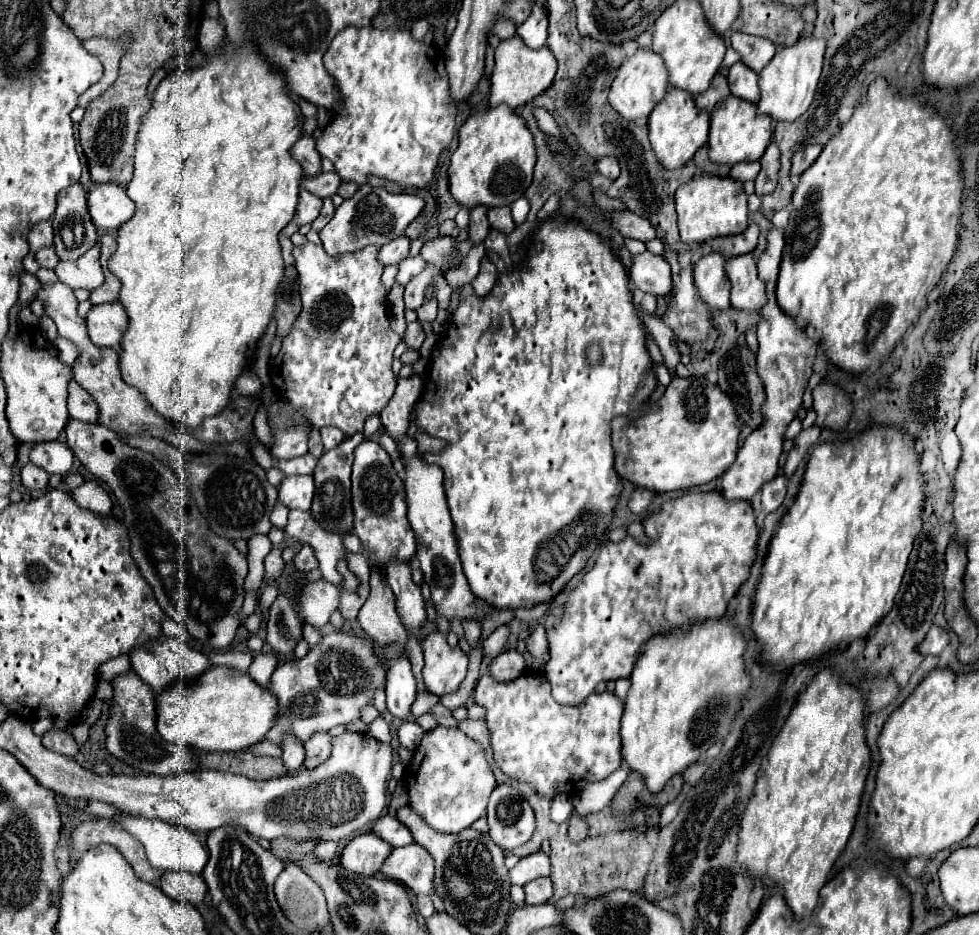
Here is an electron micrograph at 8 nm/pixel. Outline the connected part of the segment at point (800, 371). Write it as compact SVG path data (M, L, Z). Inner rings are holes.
M772 227L768 233L768 245L758 259L758 277L766 283L766 297L768 297L766 305L760 311L760 323L756 329L758 343L760 343L760 349L756 355L758 375L762 377L764 387L766 387L766 403L762 407L766 419L758 431L748 435L748 439L744 441L744 445L738 451L734 465L722 475L722 495L730 501L734 501L734 499L750 501L754 497L754 493L762 489L764 483L768 483L770 479L776 477L778 459L782 455L786 425L796 417L796 411L802 405L802 395L804 395L808 381L813 374L812 361L814 361L814 355L818 349L818 341L814 337L808 337L808 333L798 327L796 319L786 315L776 303L774 291L776 291L782 247L784 247L784 229Z

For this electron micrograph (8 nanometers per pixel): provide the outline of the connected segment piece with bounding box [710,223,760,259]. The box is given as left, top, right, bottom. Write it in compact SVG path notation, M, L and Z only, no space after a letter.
M750 223L748 229L742 235L712 239L710 241L710 251L718 251L726 259L734 257L734 255L744 255L744 253L754 251L754 247L758 243L758 235L760 235L760 227L756 223Z

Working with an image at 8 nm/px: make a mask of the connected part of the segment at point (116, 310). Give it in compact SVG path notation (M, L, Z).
M118 301L94 305L86 317L86 323L88 335L94 345L120 349L120 341L128 327L128 319Z

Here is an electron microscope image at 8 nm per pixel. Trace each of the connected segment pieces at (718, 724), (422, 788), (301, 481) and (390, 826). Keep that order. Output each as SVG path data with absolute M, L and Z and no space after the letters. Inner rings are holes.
M728 617L708 623L696 623L688 633L656 635L656 639L652 637L644 645L644 651L630 675L632 685L624 701L620 739L622 761L632 771L638 771L642 775L644 785L650 793L662 791L672 775L682 773L686 767L696 763L696 759L704 755L714 743L722 741L728 735L730 723L740 709L742 693L750 687L750 679L744 673L744 649L746 641Z
M438 725L428 731L414 751L408 765L408 805L436 831L460 833L486 813L492 789L496 787L494 773L484 757L480 743L470 739L458 727Z
M292 475L284 477L278 487L280 503L284 503L288 509L300 509L308 511L314 497L314 479L312 475Z
M384 815L376 819L372 825L372 831L392 847L404 847L404 845L410 845L410 841L414 841L410 835L410 829L392 815Z

